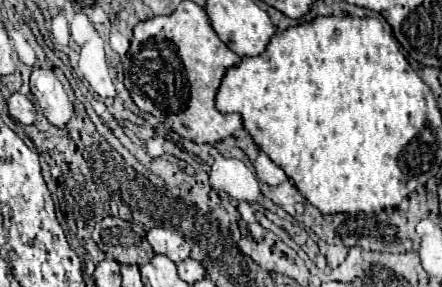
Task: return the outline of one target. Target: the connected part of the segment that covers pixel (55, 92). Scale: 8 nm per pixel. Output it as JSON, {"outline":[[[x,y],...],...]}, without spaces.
{"outline":[[[36,68],[30,76],[30,90],[38,100],[50,124],[62,128],[74,114],[74,106],[64,92],[64,86],[50,68]]]}

